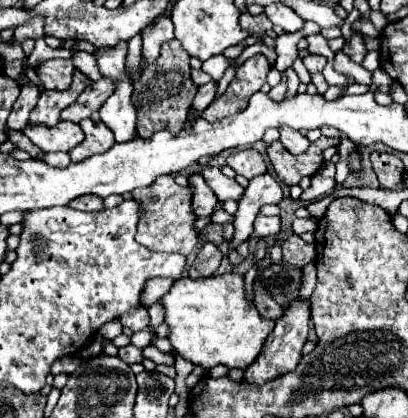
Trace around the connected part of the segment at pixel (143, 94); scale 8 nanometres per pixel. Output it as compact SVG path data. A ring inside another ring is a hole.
M172 39L162 45L160 57L156 63L148 65L142 71L140 81L134 83L134 103L138 109L138 137L148 139L152 133L160 129L168 129L170 133L180 133L184 127L188 109L192 105L192 97L196 95L196 85L190 79L190 65L188 65L188 53L180 49L180 41Z

